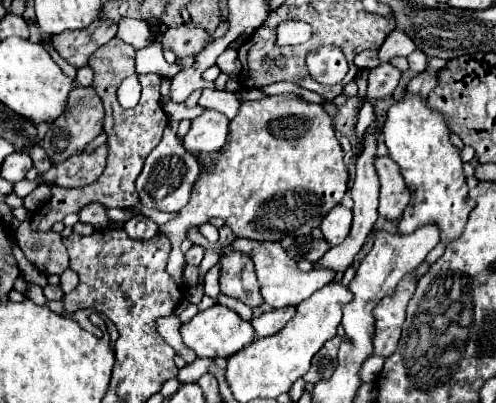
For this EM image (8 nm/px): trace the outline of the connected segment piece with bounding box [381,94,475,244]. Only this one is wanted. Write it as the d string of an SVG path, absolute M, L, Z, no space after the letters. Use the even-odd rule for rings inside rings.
M407 94L389 108L381 132L389 148L389 156L401 168L401 174L411 190L411 202L399 222L399 234L409 234L425 224L437 224L443 244L459 238L475 202L469 198L459 148L455 148L449 140L451 130L447 128L443 114L431 110L425 98Z

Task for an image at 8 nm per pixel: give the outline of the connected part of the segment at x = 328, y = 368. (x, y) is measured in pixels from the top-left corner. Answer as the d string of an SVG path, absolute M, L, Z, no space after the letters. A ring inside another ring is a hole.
M341 336L329 340L319 352L317 352L317 358L313 358L311 362L311 370L305 374L305 380L309 384L317 384L319 380L327 380L331 378L329 374L333 374L333 370L337 368L337 350L339 350L339 344L343 342Z

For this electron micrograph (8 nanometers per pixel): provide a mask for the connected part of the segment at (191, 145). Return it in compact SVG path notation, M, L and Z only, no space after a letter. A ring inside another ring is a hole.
M205 110L191 122L183 146L191 152L211 152L225 144L229 132L229 118L217 110Z

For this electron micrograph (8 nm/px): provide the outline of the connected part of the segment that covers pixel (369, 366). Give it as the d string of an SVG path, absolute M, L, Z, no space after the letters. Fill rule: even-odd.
M369 356L365 362L363 362L363 366L361 366L361 374L359 374L359 378L361 378L361 382L375 382L377 380L377 374L381 372L381 368L383 368L383 358L375 358L375 356Z

